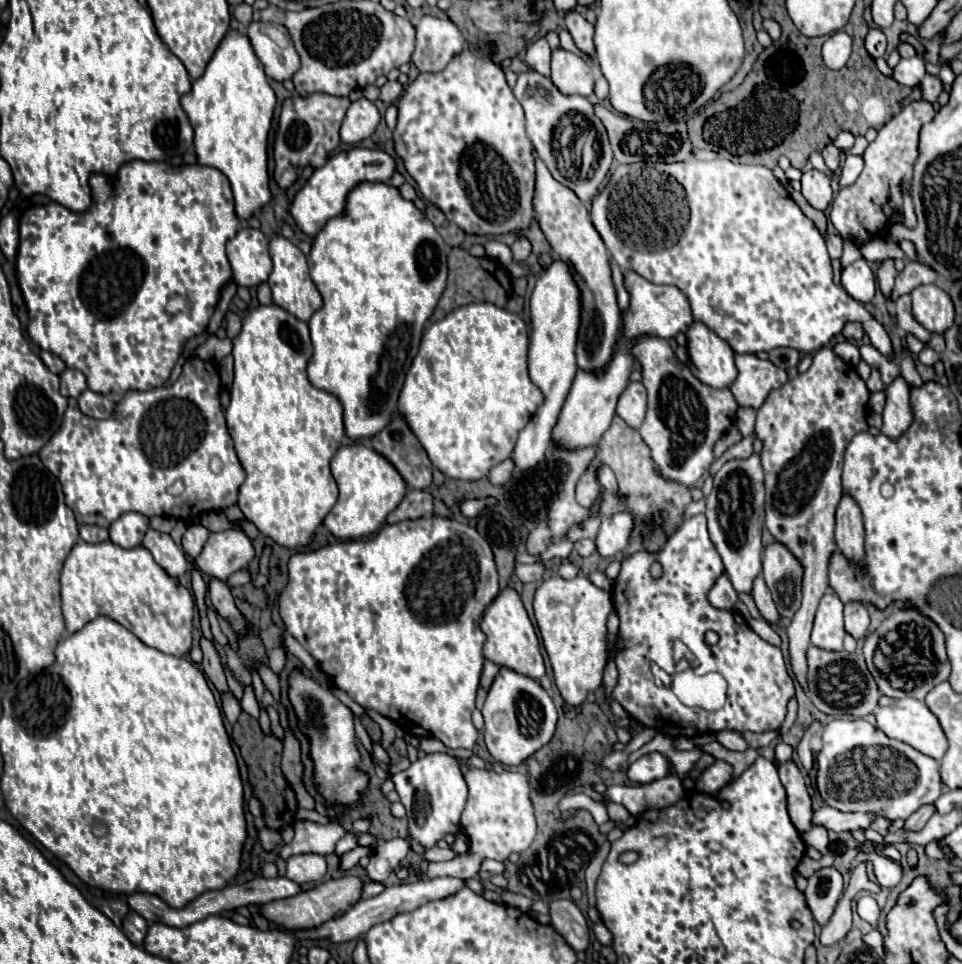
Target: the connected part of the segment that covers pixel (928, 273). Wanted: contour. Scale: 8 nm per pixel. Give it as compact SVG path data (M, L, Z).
M909 261L905 265L905 269L897 275L895 279L895 289L893 289L893 299L897 299L903 293L911 293L917 285L923 283L935 283L937 275L935 271L931 271L931 267L927 267L925 263L915 263Z

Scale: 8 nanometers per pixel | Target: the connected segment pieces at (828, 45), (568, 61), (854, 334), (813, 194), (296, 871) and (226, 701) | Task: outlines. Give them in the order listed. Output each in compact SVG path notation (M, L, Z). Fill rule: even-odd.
M837 31L825 39L823 61L829 69L845 67L849 55L851 55L851 37L845 31Z
M565 49L553 51L551 59L551 81L563 95L581 95L589 97L595 89L595 77L591 65L585 63L575 53Z
M847 323L847 327L843 327L843 337L849 341L859 341L863 335L865 331L861 323Z
M805 171L801 177L801 193L811 207L825 211L833 199L829 179L819 171Z
M303 853L287 859L287 877L299 885L319 881L327 871L327 863L323 855Z
M227 693L223 695L223 711L225 711L225 717L231 725L237 723L239 719L239 713L241 713L241 707L239 707L239 701L233 697L233 693Z

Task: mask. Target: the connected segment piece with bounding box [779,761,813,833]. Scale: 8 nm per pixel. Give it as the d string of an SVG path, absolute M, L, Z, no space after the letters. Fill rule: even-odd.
M791 761L781 765L779 767L779 781L783 783L785 793L787 793L787 811L789 811L793 827L799 833L809 831L813 827L811 825L811 815L813 815L811 797L807 793L807 787L803 783L803 777L801 777L797 765Z

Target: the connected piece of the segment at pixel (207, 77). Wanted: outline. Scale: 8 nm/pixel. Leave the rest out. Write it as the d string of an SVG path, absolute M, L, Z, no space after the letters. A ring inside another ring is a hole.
M229 29L221 39L217 51L205 67L205 73L193 81L193 89L181 97L181 105L189 115L195 129L195 153L201 165L219 169L231 183L235 195L235 211L239 219L249 219L257 209L271 201L269 175L267 175L267 133L271 129L271 117L275 107L275 93L267 81L261 61L253 53L249 37Z

